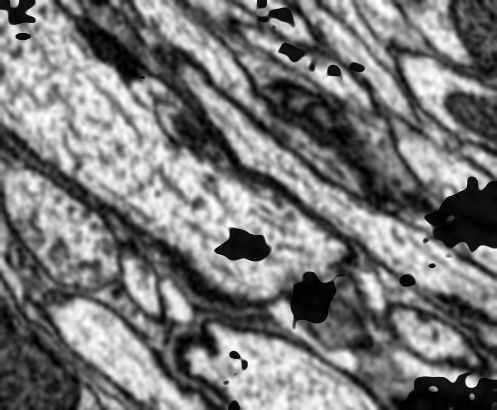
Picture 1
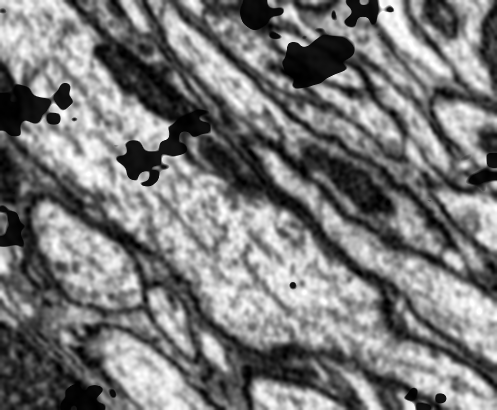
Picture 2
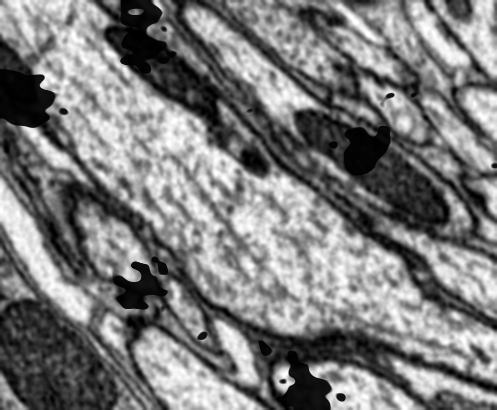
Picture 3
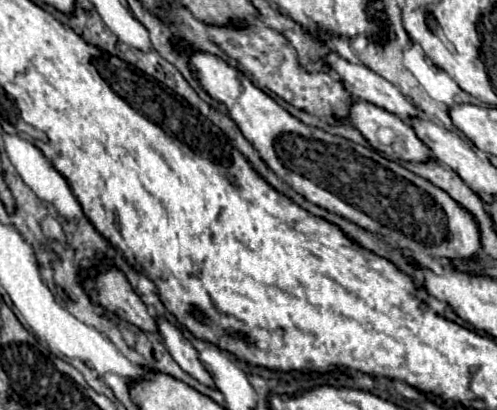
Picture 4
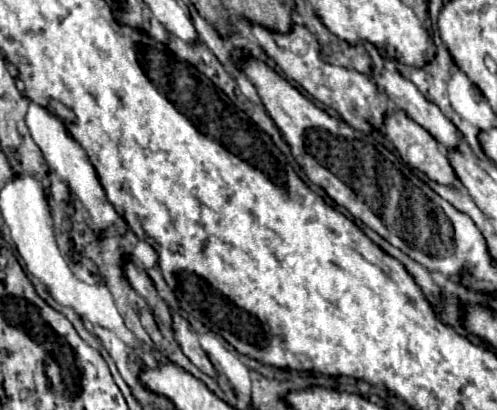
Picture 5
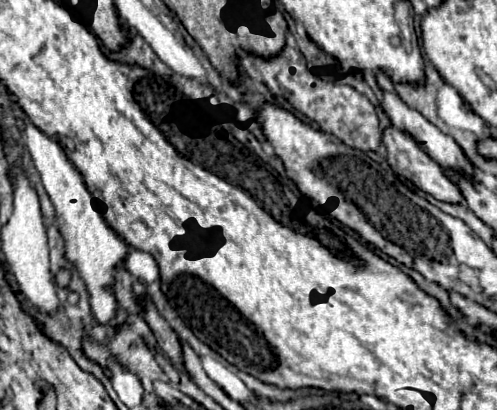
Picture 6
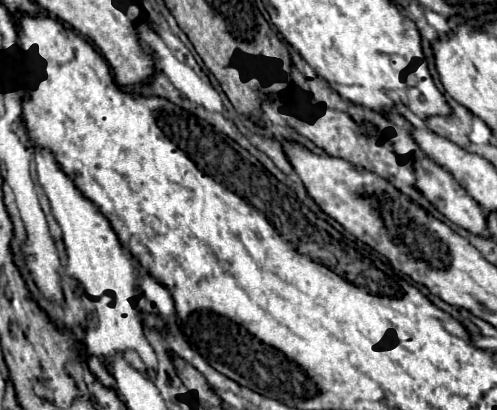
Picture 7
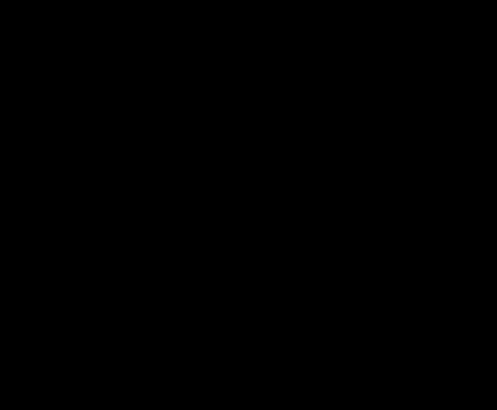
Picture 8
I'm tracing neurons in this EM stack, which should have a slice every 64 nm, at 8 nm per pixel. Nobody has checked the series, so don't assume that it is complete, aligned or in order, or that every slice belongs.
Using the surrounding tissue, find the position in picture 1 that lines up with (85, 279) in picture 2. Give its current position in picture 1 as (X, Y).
(70, 254)

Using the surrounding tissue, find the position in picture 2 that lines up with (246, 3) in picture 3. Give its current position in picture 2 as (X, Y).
(232, 30)

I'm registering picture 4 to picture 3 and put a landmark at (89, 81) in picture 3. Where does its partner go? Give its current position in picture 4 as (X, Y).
(73, 105)

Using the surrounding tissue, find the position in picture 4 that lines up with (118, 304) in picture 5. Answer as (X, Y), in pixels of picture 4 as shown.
(121, 340)

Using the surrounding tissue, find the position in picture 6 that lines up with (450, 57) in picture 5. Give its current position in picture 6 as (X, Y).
(432, 60)

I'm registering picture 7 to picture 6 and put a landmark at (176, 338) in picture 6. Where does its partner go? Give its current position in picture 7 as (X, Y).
(192, 370)

